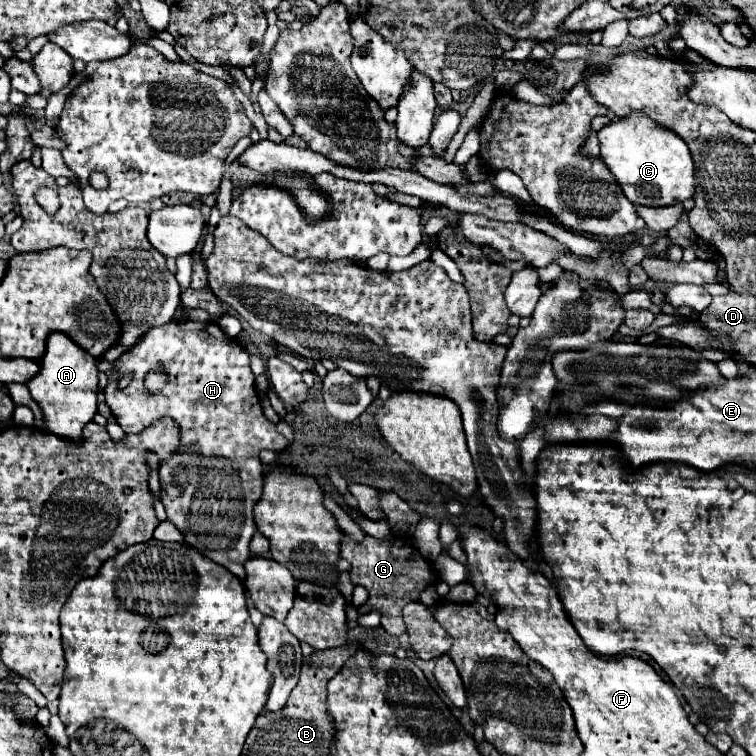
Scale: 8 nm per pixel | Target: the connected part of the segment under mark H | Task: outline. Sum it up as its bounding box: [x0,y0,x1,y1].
[104,323,288,581]

